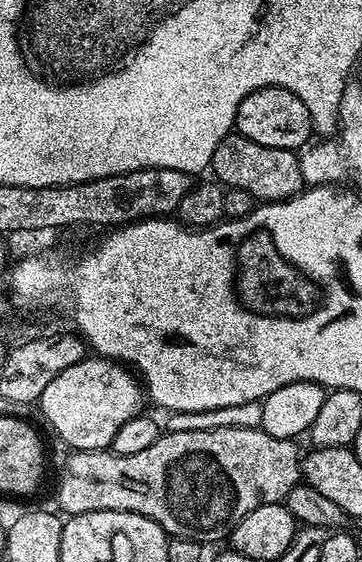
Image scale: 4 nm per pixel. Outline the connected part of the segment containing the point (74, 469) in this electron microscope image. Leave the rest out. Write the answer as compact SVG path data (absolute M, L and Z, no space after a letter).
M222 427L197 432L167 432L154 445L131 457L102 451L72 451L64 463L60 484L56 487L59 510L71 517L91 511L129 511L150 517L173 539L192 539L201 545L227 540L234 525L258 505L284 503L290 489L302 479L302 451L291 439L279 439L260 427Z

